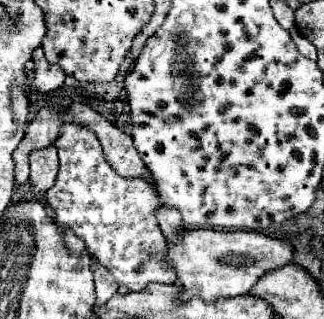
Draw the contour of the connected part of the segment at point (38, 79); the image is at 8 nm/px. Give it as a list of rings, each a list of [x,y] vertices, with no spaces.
[[[42,48],[34,50],[34,76],[28,78],[28,84],[32,88],[32,92],[54,92],[56,88],[60,88],[64,84],[66,74],[62,72],[62,68],[58,64],[50,64],[48,60],[44,60],[44,52]]]

